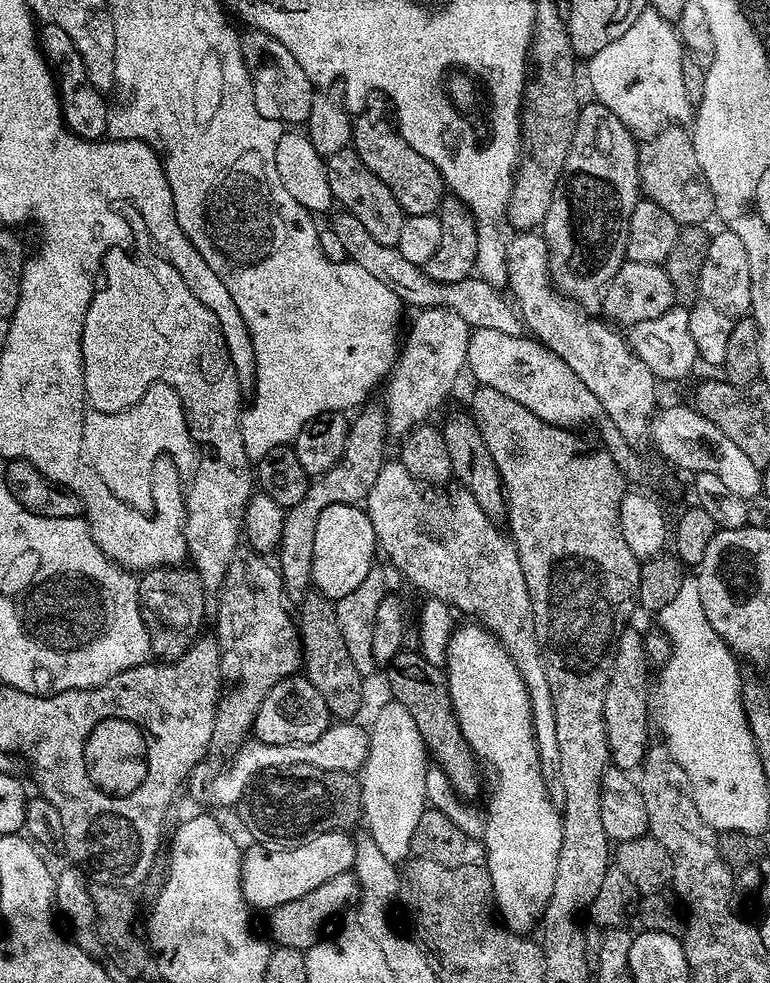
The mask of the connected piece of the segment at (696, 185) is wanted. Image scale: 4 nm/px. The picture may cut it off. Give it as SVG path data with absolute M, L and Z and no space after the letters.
M646 142L641 143L638 148L638 155L640 157L640 191L647 199L658 202L658 206L662 206L662 210L666 210L666 214L670 214L670 218L674 218L677 224L681 226L704 226L709 222L708 219L713 219L714 216L714 205L710 200L710 188L705 187L705 177L702 174L702 166L698 162L698 154L694 150L694 146L691 148L650 148Z

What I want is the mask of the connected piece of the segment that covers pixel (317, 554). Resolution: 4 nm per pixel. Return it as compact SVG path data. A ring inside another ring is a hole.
M335 504L326 506L326 510L322 510L322 514L318 518L318 527L314 529L312 584L315 591L321 592L323 596L327 596L333 602L340 600L346 594L350 594L350 590L357 588L362 582L362 578L366 578L366 574L370 574L375 561L372 559L375 556L378 556L378 545L374 526L363 507L354 504Z

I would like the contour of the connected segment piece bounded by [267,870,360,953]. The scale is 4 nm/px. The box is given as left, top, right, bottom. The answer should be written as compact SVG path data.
M341 870L338 878L330 878L330 882L322 882L322 886L310 890L310 894L302 894L302 898L294 898L294 902L282 902L282 906L271 909L268 916L267 935L279 946L290 946L294 950L305 953L308 949L325 939L328 927L335 916L340 916L348 907L357 903L360 884L351 871Z

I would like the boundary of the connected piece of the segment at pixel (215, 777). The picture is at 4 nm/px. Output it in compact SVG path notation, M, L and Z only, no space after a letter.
M336 722L328 727L326 734L309 744L264 744L249 738L231 753L225 768L207 772L204 766L197 767L186 781L186 792L196 800L212 808L228 808L239 805L248 787L257 776L271 772L273 768L284 768L287 764L309 764L322 770L359 773L367 762L369 733L355 722Z

